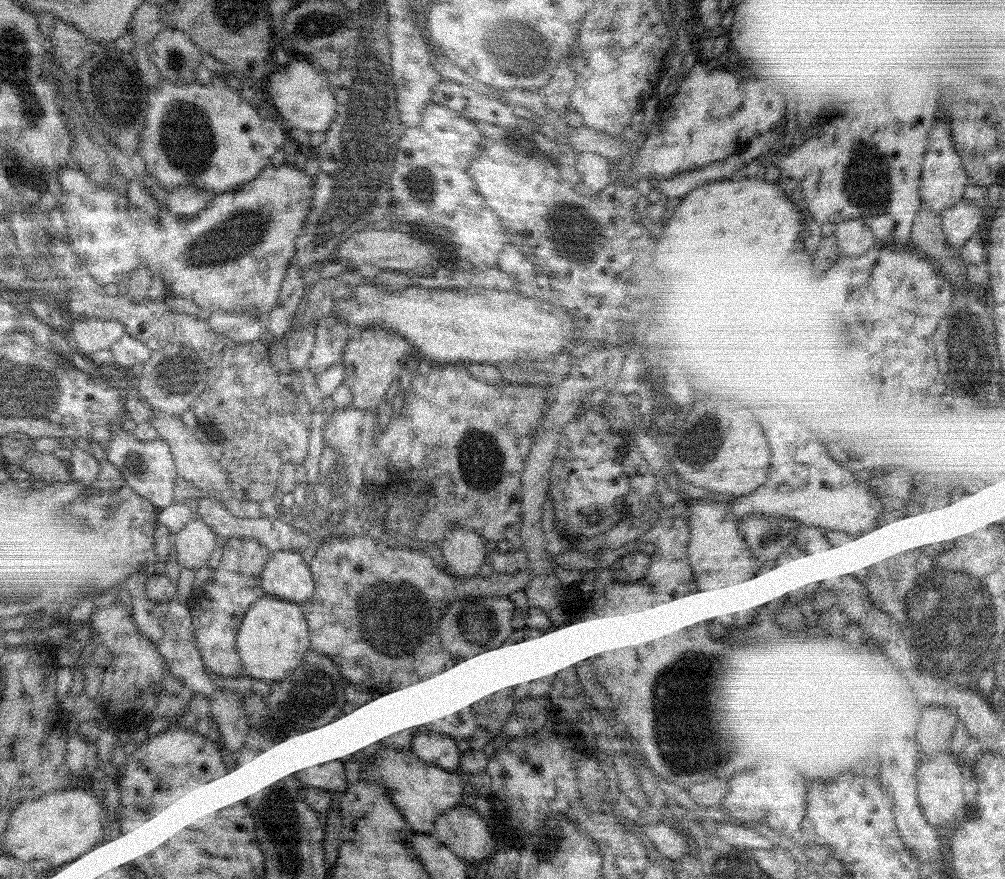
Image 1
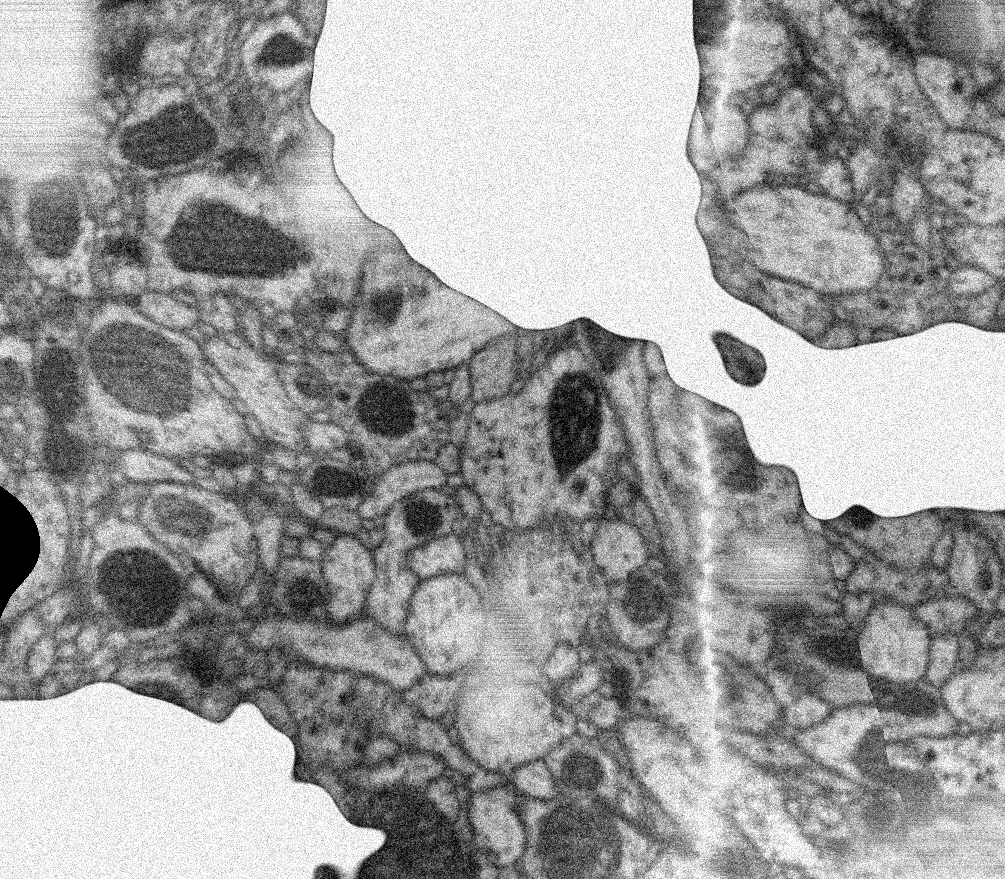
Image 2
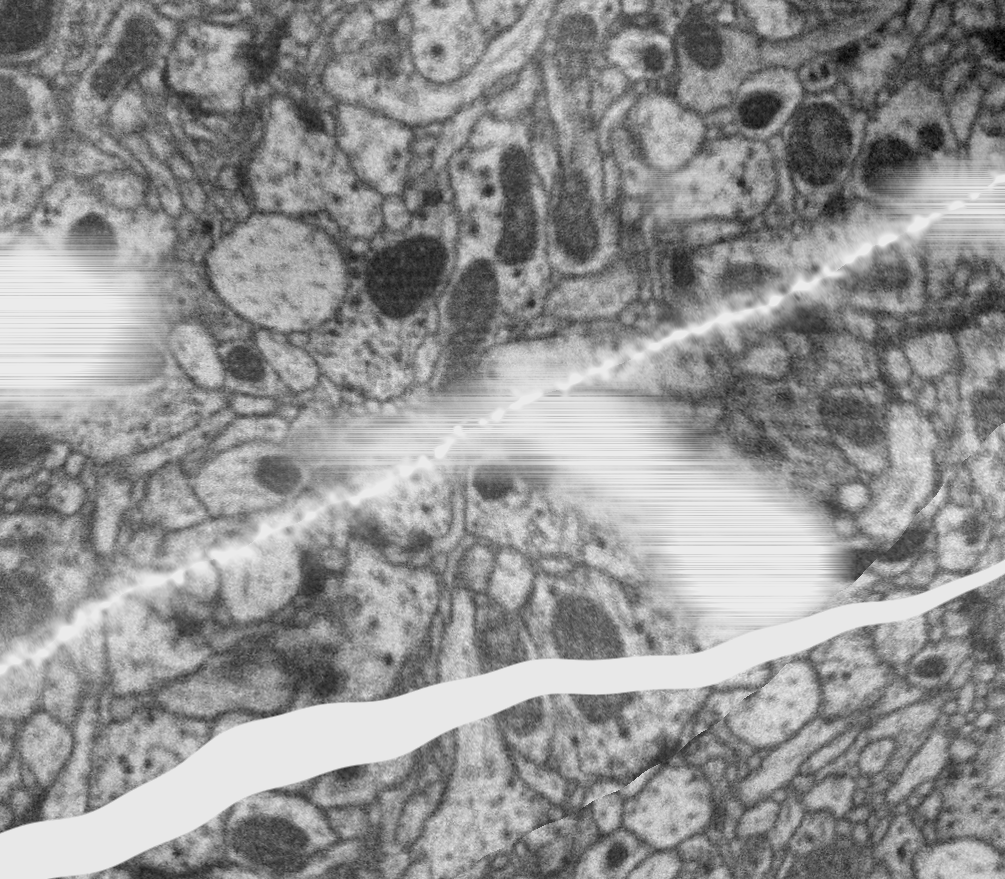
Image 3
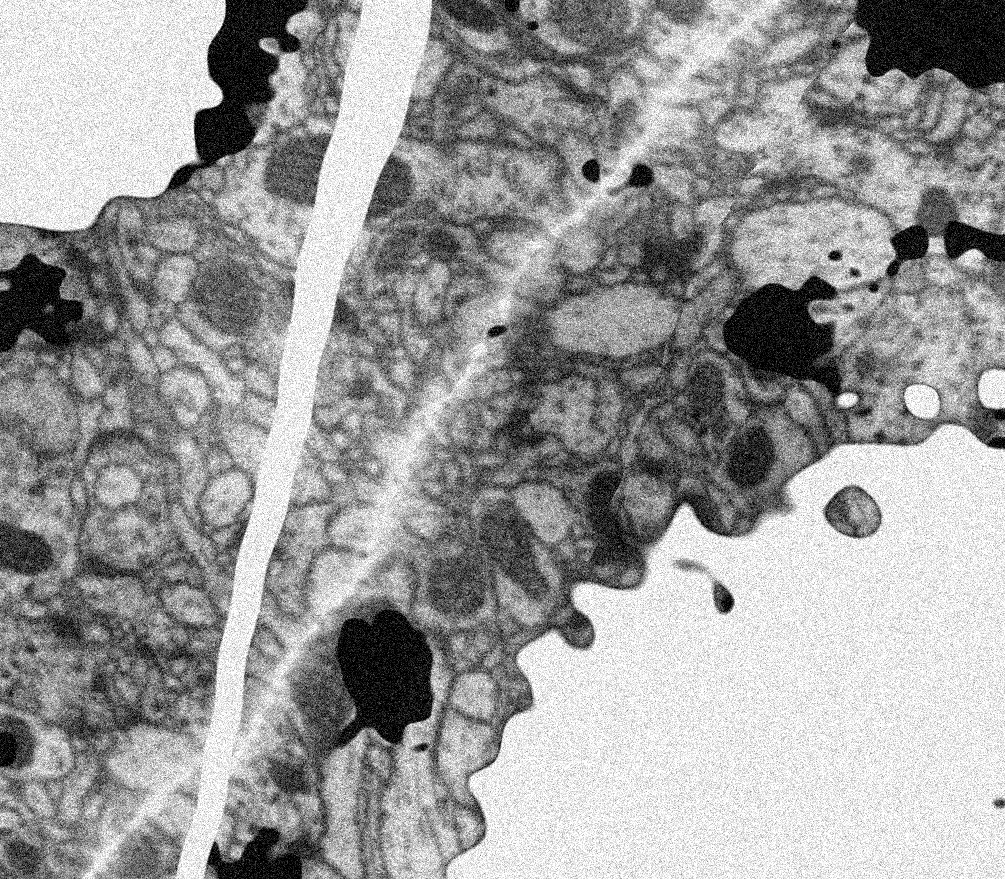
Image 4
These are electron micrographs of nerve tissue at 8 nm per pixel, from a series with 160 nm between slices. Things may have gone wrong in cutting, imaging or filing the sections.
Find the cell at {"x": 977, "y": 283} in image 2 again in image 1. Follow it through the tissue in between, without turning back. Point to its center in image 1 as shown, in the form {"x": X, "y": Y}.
{"x": 854, "y": 237}

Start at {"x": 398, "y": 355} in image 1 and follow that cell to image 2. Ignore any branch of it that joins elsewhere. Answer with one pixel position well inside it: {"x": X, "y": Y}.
{"x": 493, "y": 370}

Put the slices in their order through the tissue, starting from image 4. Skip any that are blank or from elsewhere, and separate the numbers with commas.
4, 1, 3, 2

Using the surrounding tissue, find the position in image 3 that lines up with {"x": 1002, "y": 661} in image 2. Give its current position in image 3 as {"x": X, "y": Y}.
{"x": 141, "y": 625}

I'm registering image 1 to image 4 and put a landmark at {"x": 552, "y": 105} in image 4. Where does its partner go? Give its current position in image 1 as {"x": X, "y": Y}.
{"x": 478, "y": 141}

